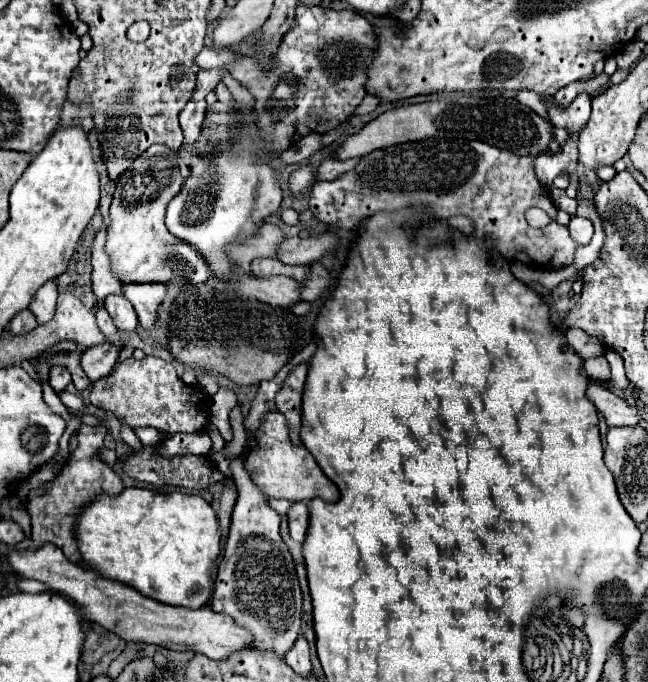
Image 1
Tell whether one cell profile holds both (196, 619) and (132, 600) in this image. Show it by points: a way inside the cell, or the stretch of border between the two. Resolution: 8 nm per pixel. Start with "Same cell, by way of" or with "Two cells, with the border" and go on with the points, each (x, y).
Same cell, by way of (160, 621)

